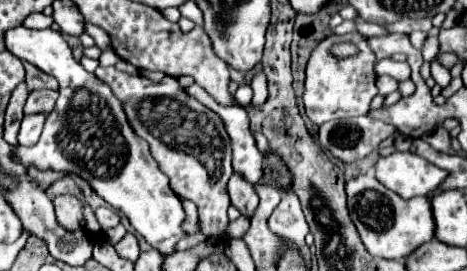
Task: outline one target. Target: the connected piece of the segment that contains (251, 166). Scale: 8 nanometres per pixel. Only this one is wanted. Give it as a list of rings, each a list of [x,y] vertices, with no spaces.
[[[190,85],[186,89],[194,95],[202,105],[218,113],[226,125],[226,131],[232,139],[232,167],[238,175],[242,175],[248,183],[256,185],[262,179],[262,153],[256,147],[248,125],[248,113],[242,107],[228,107],[214,101],[200,85]]]

